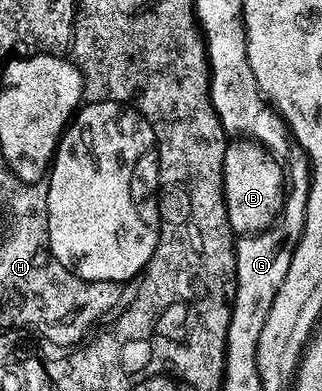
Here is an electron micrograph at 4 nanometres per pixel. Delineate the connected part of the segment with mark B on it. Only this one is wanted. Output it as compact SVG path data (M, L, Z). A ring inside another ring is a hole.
M243 138L224 149L222 155L222 195L228 206L230 231L239 236L257 236L268 231L283 206L283 170L259 144Z

